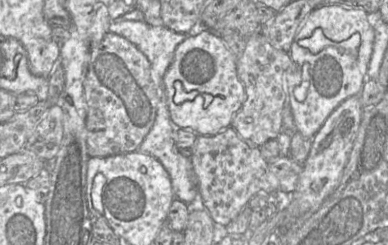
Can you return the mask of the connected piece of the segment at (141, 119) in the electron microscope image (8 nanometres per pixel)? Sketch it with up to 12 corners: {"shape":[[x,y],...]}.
{"shape":[[107,31],[83,86],[89,157],[137,151],[158,111],[146,56]]}

